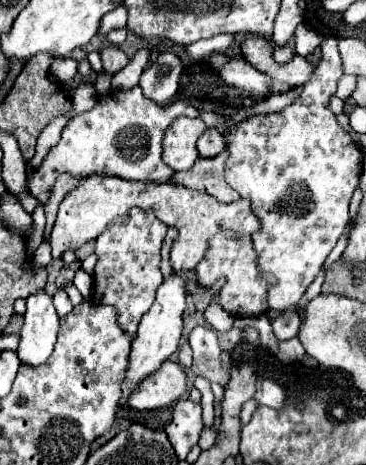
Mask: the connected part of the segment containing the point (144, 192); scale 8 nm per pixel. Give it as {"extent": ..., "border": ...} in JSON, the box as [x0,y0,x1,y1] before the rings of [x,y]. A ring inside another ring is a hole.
{"extent":[51,175,259,273],"border":[[[89,175],[79,185],[75,185],[59,205],[57,223],[51,233],[53,259],[59,259],[67,249],[79,249],[81,245],[97,239],[107,227],[123,221],[123,215],[127,217],[133,207],[151,211],[167,227],[177,229],[177,237],[169,253],[171,267],[177,273],[195,269],[195,263],[199,263],[199,259],[205,255],[209,247],[209,237],[215,235],[215,231],[219,229],[219,223],[225,231],[233,231],[237,235],[251,235],[259,229],[259,221],[255,219],[248,199],[240,198],[233,203],[227,203],[225,207],[220,207],[220,202],[215,197],[201,191],[183,189],[181,185],[173,183],[131,183],[119,177]]]}

